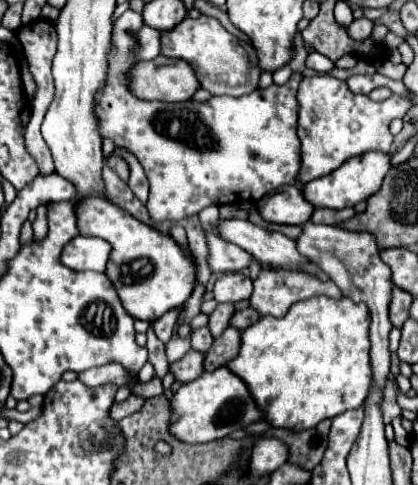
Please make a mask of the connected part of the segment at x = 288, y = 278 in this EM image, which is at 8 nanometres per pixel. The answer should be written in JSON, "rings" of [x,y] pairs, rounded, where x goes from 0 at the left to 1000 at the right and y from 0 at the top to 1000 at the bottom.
{"rings":[[[627,557],[608,577],[608,602],[598,610],[598,631],[622,652],[679,652],[689,635],[718,619],[746,610],[789,610],[813,616],[821,608],[799,581],[766,581],[761,573],[722,569],[713,561],[651,561]]]}

